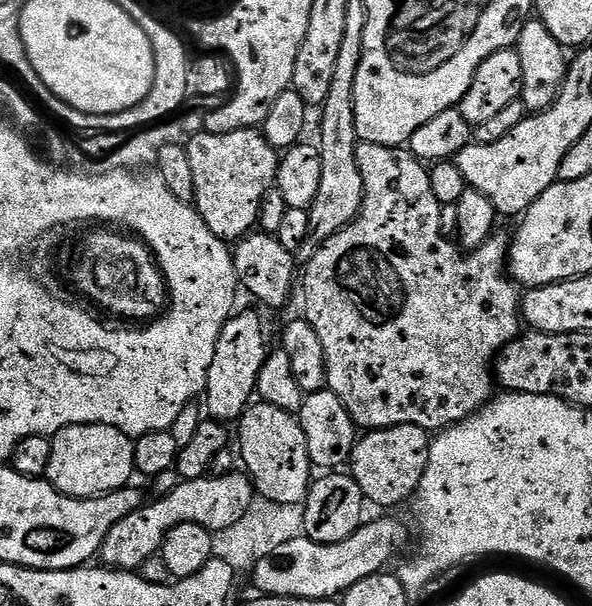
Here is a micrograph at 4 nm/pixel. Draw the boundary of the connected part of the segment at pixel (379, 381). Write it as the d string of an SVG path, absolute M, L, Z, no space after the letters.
M374 143L357 144L357 168L363 177L365 196L361 202L361 211L335 237L313 254L305 267L305 311L303 318L315 329L315 337L323 347L325 358L325 382L328 390L343 401L347 413L353 418L358 428L378 431L395 425L419 425L419 429L436 433L455 425L466 415L472 415L478 407L485 406L495 395L495 379L491 374L491 364L502 347L517 338L523 331L521 317L521 296L518 284L507 274L507 256L510 236L494 233L482 247L472 253L466 253L452 238L441 231L439 213L442 203L431 193L431 181L426 164L410 155L408 150L384 147Z

